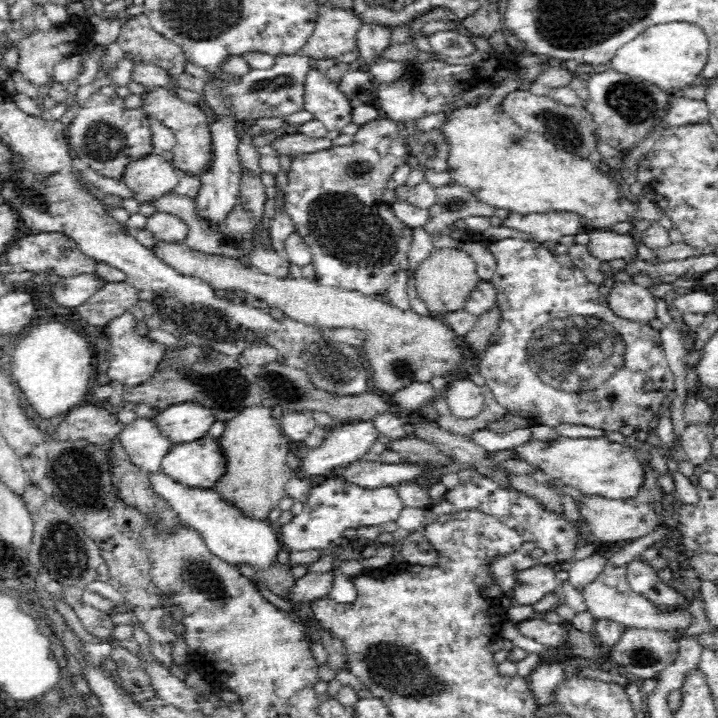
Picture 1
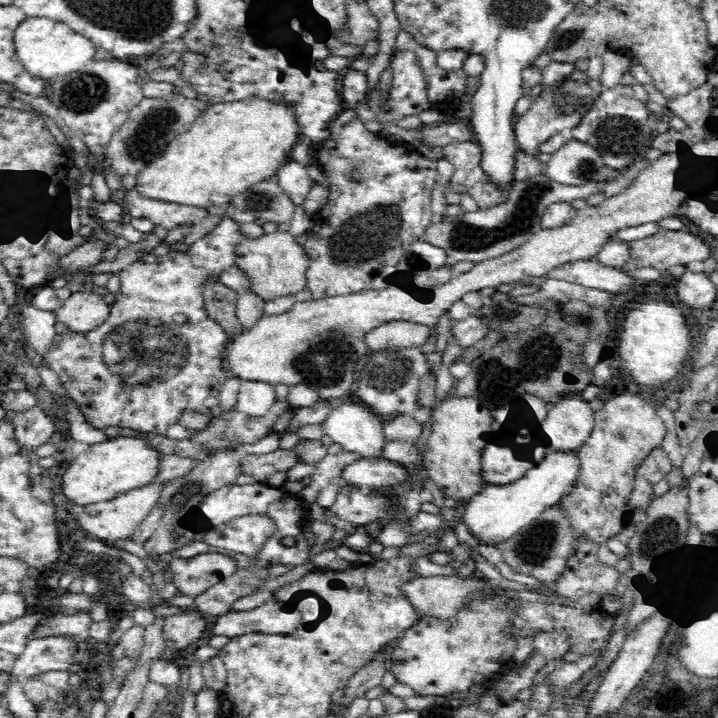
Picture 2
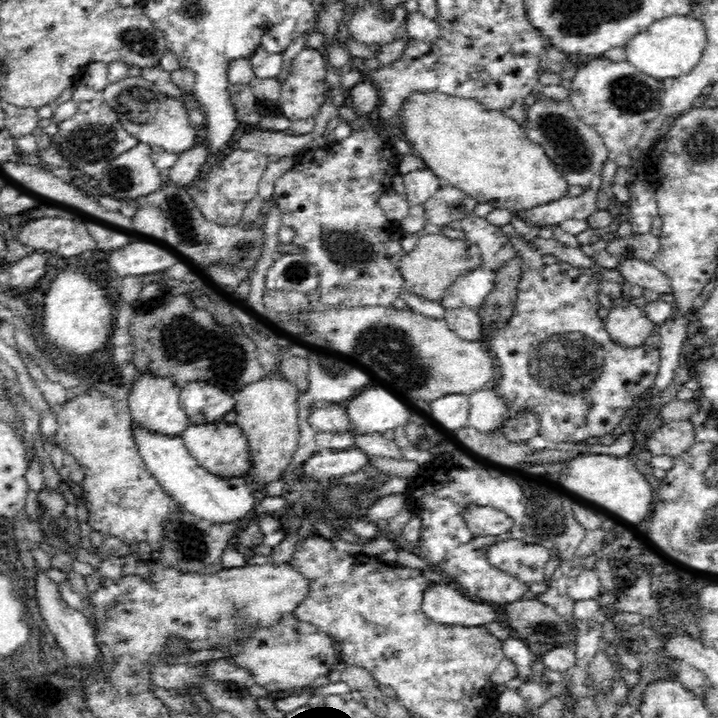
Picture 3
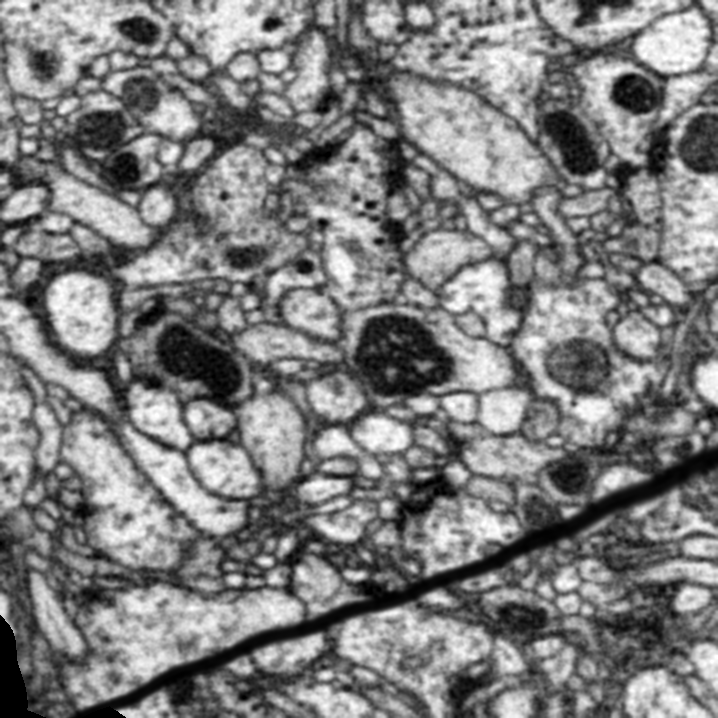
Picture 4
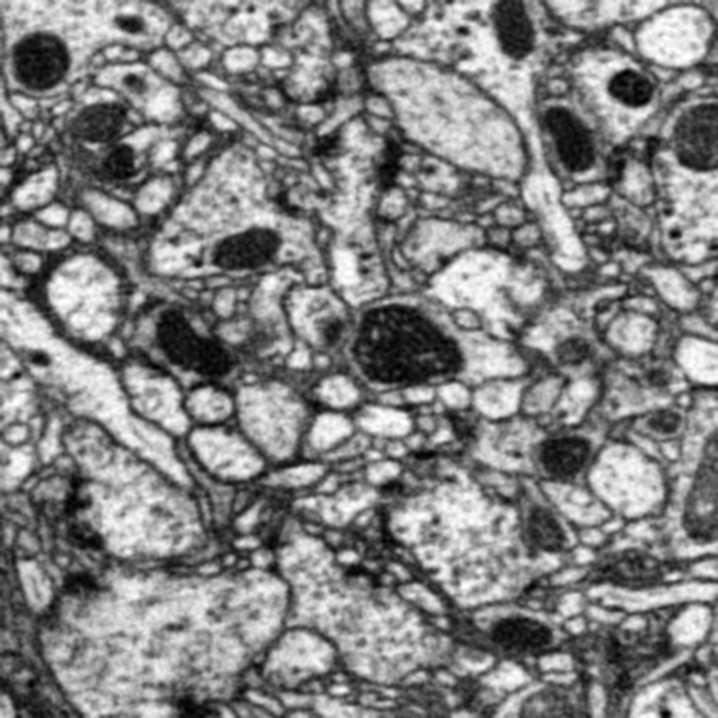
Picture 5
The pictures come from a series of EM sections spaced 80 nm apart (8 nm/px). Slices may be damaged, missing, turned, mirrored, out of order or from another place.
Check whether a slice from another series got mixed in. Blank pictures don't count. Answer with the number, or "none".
none

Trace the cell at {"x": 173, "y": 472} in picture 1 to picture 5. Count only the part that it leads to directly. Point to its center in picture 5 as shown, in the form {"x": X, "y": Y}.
{"x": 221, "y": 451}

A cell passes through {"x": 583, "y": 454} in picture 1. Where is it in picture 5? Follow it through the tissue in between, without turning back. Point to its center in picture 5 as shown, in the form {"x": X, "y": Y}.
{"x": 633, "y": 486}

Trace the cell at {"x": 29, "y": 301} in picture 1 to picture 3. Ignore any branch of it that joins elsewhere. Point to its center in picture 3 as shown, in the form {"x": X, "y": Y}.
{"x": 25, "y": 275}

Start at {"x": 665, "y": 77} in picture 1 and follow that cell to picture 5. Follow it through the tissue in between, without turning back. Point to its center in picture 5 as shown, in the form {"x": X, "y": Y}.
{"x": 680, "y": 38}

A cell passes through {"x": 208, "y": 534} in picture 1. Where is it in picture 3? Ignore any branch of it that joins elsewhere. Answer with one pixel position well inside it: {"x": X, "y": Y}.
{"x": 220, "y": 501}

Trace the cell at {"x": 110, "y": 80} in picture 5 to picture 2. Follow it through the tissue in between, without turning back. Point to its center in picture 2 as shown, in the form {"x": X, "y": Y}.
{"x": 559, "y": 107}

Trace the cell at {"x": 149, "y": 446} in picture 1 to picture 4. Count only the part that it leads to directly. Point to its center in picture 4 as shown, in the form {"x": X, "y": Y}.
{"x": 155, "y": 412}

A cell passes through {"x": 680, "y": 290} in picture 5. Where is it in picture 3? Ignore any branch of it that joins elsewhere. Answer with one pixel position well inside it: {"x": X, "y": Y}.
{"x": 644, "y": 274}

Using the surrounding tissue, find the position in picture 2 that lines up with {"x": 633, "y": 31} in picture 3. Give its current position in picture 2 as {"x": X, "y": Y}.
{"x": 82, "y": 27}

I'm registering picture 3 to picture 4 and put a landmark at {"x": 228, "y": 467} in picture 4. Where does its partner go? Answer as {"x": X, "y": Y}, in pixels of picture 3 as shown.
{"x": 227, "y": 444}

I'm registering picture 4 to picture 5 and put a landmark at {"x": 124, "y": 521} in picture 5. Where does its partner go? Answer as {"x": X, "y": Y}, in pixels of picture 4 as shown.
{"x": 129, "y": 533}

